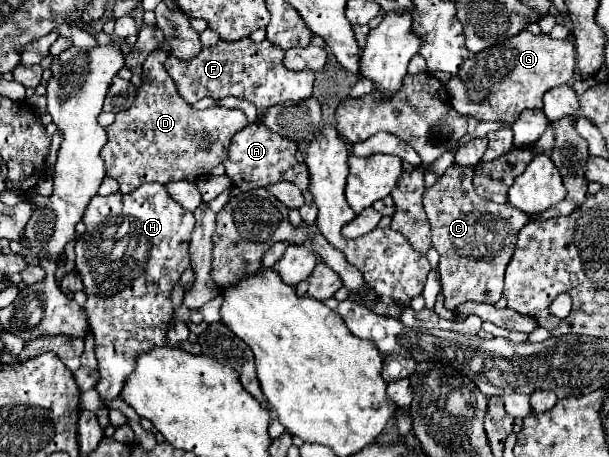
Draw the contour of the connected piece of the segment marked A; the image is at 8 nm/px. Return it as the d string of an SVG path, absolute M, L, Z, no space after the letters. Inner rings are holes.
M253 122L233 136L223 166L233 186L237 186L239 190L253 190L257 186L269 186L275 182L291 182L303 192L309 188L309 172L303 162L297 162L295 154L297 154L295 142L283 140L283 136L271 132L265 124Z

